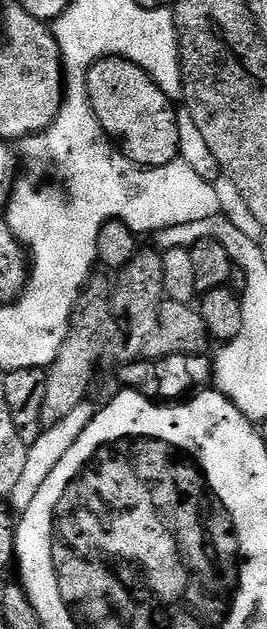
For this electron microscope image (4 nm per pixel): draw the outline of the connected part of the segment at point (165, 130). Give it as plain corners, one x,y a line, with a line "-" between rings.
121,56
95,61
87,75
87,99
109,141
135,165
151,169
180,159
179,112
141,66

